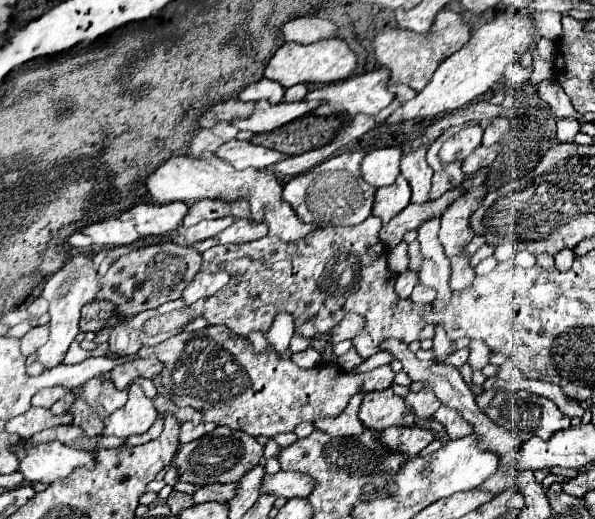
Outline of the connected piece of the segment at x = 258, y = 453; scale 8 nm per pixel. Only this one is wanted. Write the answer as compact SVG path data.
M217 426L213 432L183 444L177 452L177 456L171 462L171 468L165 474L165 484L175 486L177 482L185 480L195 486L215 484L215 482L239 482L249 470L253 470L263 456L263 446L241 430L231 430L229 426Z

